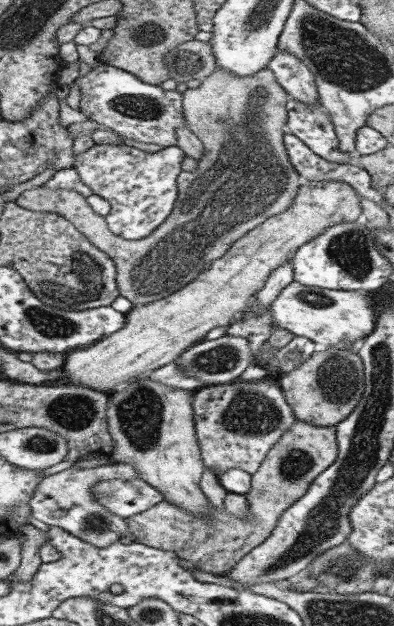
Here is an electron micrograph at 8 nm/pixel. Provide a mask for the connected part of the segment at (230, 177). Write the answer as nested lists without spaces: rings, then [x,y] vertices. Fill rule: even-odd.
[[[269,67],[251,76],[251,79],[243,79],[243,83],[247,83],[245,89],[253,89],[253,106],[251,113],[247,112],[250,117],[245,119],[245,127],[241,125],[243,145],[227,149],[225,143],[215,143],[215,151],[213,157],[209,155],[209,161],[211,177],[217,177],[217,181],[207,187],[203,197],[199,197],[199,207],[203,209],[197,219],[191,221],[191,211],[185,213],[183,207],[179,211],[174,207],[153,233],[140,240],[126,240],[115,235],[108,228],[105,217],[95,213],[86,197],[72,189],[49,189],[43,184],[23,191],[16,204],[31,212],[57,212],[68,219],[95,247],[115,262],[120,296],[129,299],[135,306],[159,301],[184,289],[244,233],[263,223],[266,218],[287,211],[303,182],[284,146],[288,93],[277,83]],[[151,249],[155,249],[157,255],[153,251],[153,255],[147,257]]]

